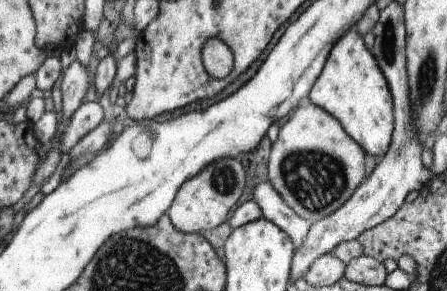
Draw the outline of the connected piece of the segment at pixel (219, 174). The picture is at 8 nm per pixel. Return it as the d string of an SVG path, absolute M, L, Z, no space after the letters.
M230 157L216 159L180 185L165 215L172 227L184 234L198 234L214 230L227 218L228 211L242 195L244 181L244 169L242 169L240 161Z

